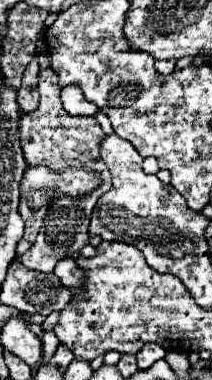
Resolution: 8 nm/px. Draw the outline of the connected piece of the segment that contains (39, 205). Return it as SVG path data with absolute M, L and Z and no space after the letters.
M28 167L26 173L24 173L24 179L22 179L22 195L20 195L20 215L26 223L26 231L24 231L24 237L22 241L18 243L16 247L16 253L22 255L26 253L32 245L34 245L34 239L38 235L38 229L42 227L42 221L46 217L46 211L50 207L50 203L54 199L58 199L60 195L70 195L70 197L78 197L82 193L90 193L92 189L96 189L100 185L100 179L90 173L90 171L84 171L84 169L66 169L66 171L52 171L48 167Z

